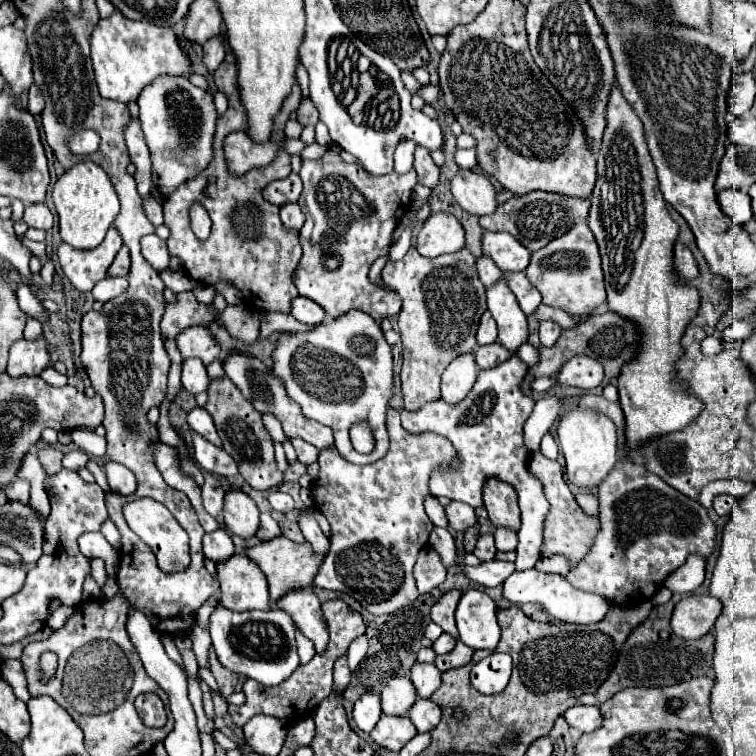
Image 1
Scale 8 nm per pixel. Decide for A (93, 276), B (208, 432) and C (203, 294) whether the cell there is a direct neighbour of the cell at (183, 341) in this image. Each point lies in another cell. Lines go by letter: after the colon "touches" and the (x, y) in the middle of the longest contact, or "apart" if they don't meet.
A: apart
B: apart
C: apart

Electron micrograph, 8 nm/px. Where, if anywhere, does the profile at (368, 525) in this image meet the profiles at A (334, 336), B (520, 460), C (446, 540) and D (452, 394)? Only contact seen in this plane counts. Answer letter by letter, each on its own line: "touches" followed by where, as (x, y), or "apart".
A: touches (375, 460)
B: touches (438, 434)
C: touches (429, 534)
D: apart

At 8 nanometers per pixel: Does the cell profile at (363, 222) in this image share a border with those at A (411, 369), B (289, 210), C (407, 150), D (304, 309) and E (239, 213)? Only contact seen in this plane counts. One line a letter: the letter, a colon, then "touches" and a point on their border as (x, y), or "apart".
A: touches (400, 300)
B: touches (303, 215)
C: touches (404, 172)
D: touches (315, 302)
E: touches (298, 264)

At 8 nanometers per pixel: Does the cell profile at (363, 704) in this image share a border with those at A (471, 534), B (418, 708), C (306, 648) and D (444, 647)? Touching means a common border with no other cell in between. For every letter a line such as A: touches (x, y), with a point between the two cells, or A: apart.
A: apart
B: apart
C: apart
D: apart

